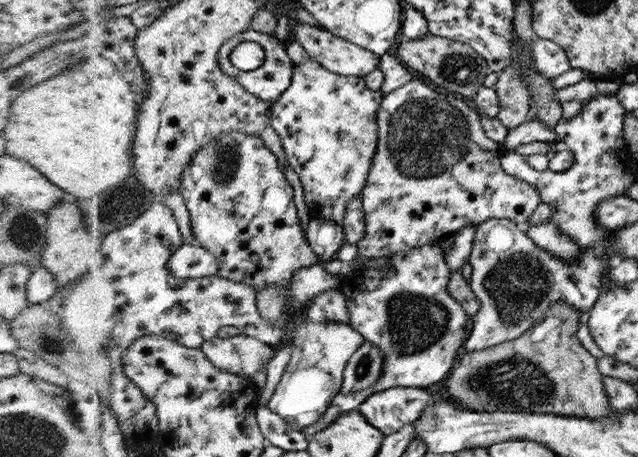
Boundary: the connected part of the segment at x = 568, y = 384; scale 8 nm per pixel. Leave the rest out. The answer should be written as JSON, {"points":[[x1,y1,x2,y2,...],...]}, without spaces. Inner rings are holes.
{"points":[[553,304,545,319,520,338,481,351,464,352,447,381,447,393,460,409,469,411,525,411,579,415,603,419,615,412,609,403,599,361,579,338,579,316,572,305]]}

